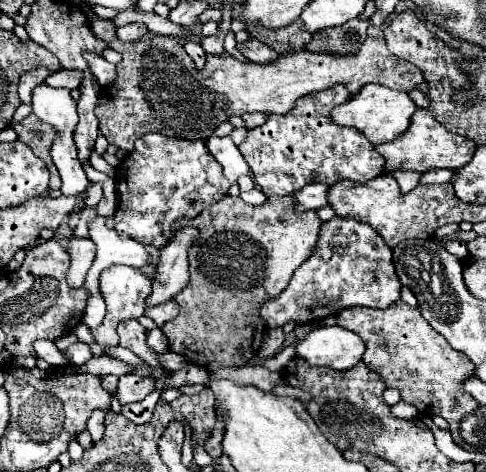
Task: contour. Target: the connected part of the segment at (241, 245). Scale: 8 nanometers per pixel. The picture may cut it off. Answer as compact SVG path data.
M224 195L218 203L210 205L210 209L204 209L198 217L184 223L176 221L174 231L178 231L182 225L200 227L200 237L188 253L190 283L178 293L178 297L174 297L180 305L180 313L162 327L170 351L182 353L210 371L242 365L252 355L256 355L266 333L266 323L258 315L260 303L266 301L266 297L280 295L282 289L288 287L294 271L310 257L310 251L314 251L322 221L312 209L306 213L294 213L292 195L268 197L266 203L258 207L244 203L240 197Z

